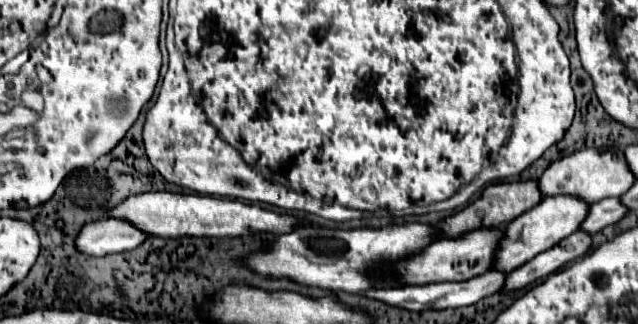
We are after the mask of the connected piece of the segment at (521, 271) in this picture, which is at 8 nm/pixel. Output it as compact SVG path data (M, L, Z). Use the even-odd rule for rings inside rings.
M577 230L575 234L567 236L557 246L553 246L551 250L535 256L533 260L529 260L527 264L523 264L515 272L511 272L505 278L503 292L517 292L521 288L533 284L535 280L541 280L541 278L557 272L565 264L581 258L589 248L591 248L591 236L585 234L583 230Z

